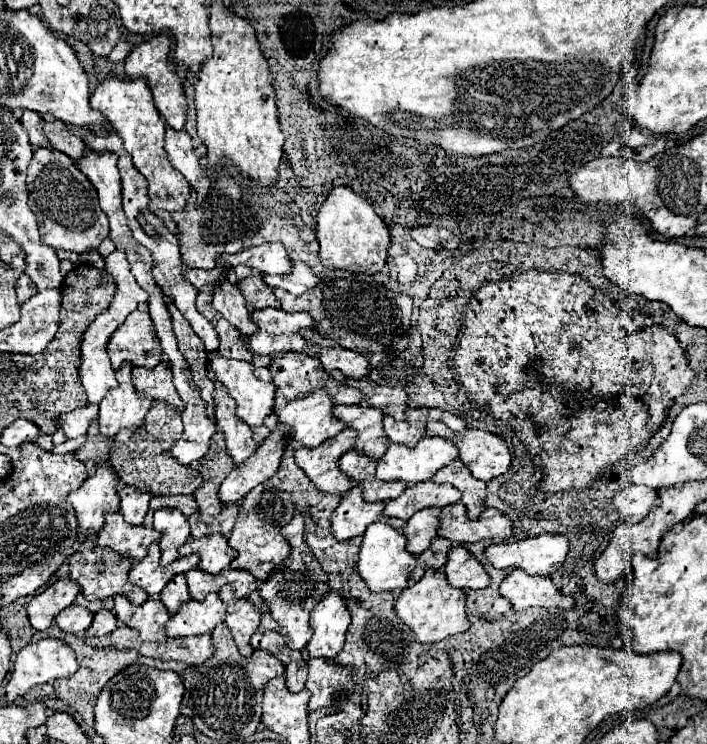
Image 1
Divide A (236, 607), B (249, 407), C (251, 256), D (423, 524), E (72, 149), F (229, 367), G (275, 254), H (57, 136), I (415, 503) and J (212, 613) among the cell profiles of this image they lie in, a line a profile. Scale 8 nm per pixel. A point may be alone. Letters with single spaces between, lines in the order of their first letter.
A
B F
C G
D
E H
I
J

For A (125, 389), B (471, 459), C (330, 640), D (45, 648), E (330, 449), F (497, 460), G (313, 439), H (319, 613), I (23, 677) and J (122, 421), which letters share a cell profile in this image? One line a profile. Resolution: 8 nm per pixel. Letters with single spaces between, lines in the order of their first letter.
A J
B F
C H
D I
E
G

